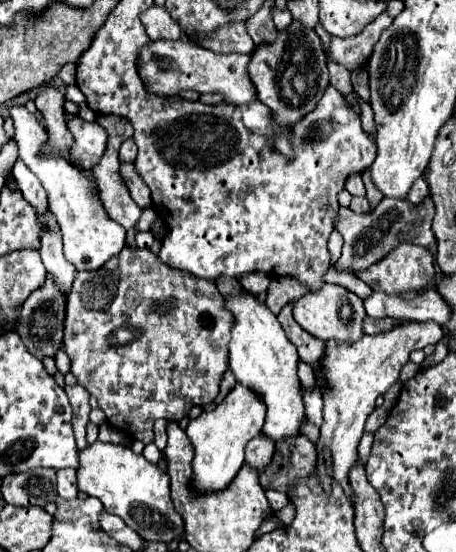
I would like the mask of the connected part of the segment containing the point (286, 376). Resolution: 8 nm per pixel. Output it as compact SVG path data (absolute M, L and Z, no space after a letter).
M253 294L233 298L225 296L225 300L227 308L235 314L235 326L229 342L229 366L237 382L251 388L267 406L263 434L271 438L273 444L283 438L299 436L301 426L307 422L307 414L297 376L299 356L295 346L287 340L277 316L271 314L265 304L257 302Z

